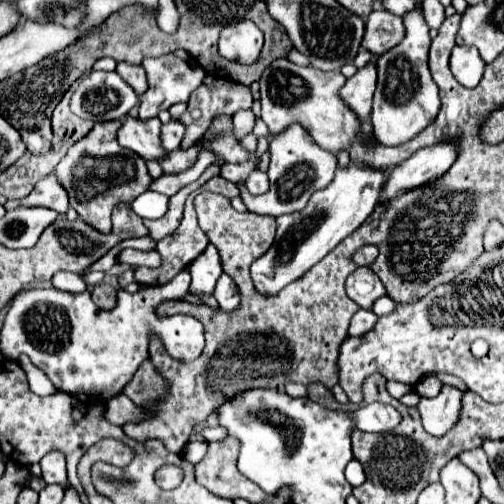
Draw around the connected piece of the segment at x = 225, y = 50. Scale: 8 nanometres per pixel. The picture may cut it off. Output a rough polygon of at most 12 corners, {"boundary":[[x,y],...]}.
{"boundary":[[242,20],[220,34],[220,56],[250,66],[264,34]]}

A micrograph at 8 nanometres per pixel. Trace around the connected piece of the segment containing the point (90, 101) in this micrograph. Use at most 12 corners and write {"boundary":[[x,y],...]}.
{"boundary":[[92,72],[70,108],[92,122],[126,118],[138,94],[116,72]]}

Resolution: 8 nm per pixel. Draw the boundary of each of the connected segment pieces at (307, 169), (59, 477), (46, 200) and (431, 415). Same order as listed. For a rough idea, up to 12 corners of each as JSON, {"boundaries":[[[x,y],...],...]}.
{"boundaries":[[[300,124],[270,140],[270,190],[250,212],[268,216],[304,208],[332,182],[336,154]],[[50,452],[40,460],[46,484],[68,484],[62,452]],[[56,172],[42,178],[34,190],[4,204],[18,206],[44,206],[66,214],[68,192]],[[444,384],[418,404],[424,430],[446,434],[460,418],[464,392]]]}

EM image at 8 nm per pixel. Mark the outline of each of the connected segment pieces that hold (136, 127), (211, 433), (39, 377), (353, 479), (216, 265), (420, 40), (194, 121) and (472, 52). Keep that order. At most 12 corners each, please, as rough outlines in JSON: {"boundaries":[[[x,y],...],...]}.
{"boundaries":[[[128,116],[118,130],[120,146],[144,160],[162,160],[160,118]],[[224,426],[202,430],[204,440],[216,442],[228,436]],[[26,354],[18,364],[26,370],[34,394],[50,396],[54,384],[30,362]],[[356,460],[346,466],[346,480],[352,486],[364,482],[364,468]],[[216,246],[188,266],[190,294],[212,294],[222,274]],[[422,12],[376,60],[370,120],[376,140],[400,146],[440,110],[428,70]],[[216,80],[192,92],[182,114],[190,148],[216,114],[252,106],[248,86]],[[454,46],[450,70],[474,88],[486,64],[474,46]]]}

